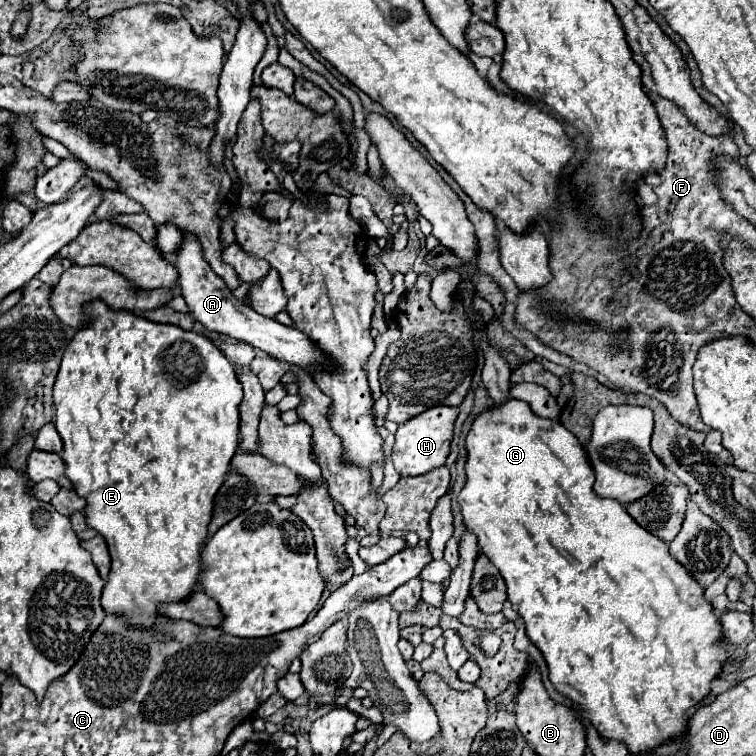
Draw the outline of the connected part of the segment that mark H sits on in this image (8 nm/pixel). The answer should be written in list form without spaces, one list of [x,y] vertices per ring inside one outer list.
[[[433,407],[425,413],[405,421],[399,425],[395,433],[395,445],[393,445],[393,465],[399,475],[423,475],[429,473],[441,465],[445,465],[445,459],[449,455],[449,443],[453,439],[453,423],[457,419],[459,409],[457,407]]]

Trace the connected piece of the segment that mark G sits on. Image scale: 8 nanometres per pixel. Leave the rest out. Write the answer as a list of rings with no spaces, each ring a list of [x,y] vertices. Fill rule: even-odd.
[[[511,399],[505,405],[501,405],[501,409],[485,409],[483,413],[479,413],[467,433],[465,449],[467,481],[457,497],[463,515],[463,525],[469,533],[477,537],[481,553],[485,553],[503,575],[507,583],[507,599],[511,601],[511,605],[517,607],[517,613],[523,617],[529,639],[545,655],[553,687],[565,697],[573,699],[579,707],[583,707],[585,719],[591,725],[595,725],[601,737],[627,743],[631,755],[655,749],[667,739],[679,739],[687,729],[685,721],[689,717],[689,711],[699,707],[701,701],[709,695],[711,681],[717,677],[725,659],[735,649],[733,645],[723,643],[721,623],[713,615],[711,603],[705,601],[703,587],[669,555],[669,549],[661,539],[641,529],[641,525],[637,525],[633,517],[629,517],[627,509],[621,503],[613,499],[599,499],[597,493],[593,493],[593,465],[589,465],[589,457],[585,457],[585,449],[581,447],[577,437],[569,433],[569,429],[565,429],[559,421],[535,415],[525,401]]]

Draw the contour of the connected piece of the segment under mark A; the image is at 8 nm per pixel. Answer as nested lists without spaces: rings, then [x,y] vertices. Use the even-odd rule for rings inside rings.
[[[183,233],[183,241],[175,253],[175,265],[179,269],[179,285],[181,285],[183,297],[187,301],[187,307],[189,307],[191,315],[205,329],[229,335],[229,337],[239,339],[239,341],[245,341],[245,343],[253,345],[255,349],[261,349],[263,353],[267,353],[279,361],[293,363],[293,365],[299,365],[303,369],[309,369],[309,371],[323,367],[323,365],[329,365],[329,361],[323,357],[323,353],[313,345],[313,341],[305,333],[301,333],[293,327],[285,327],[285,325],[277,323],[275,319],[261,317],[249,305],[241,303],[229,291],[225,281],[213,273],[211,265],[203,257],[201,241],[197,241],[191,233]]]

